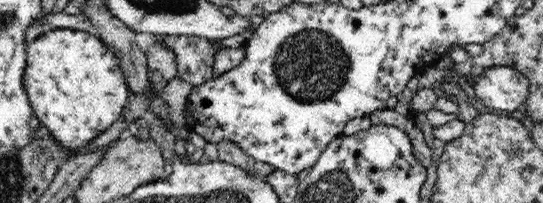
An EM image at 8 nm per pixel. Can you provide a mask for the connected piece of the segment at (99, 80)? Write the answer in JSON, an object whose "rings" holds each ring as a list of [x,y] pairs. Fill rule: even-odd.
{"rings":[[[51,30],[35,39],[28,48],[23,87],[33,113],[41,125],[47,127],[54,141],[67,149],[79,149],[120,120],[130,91],[121,72],[119,59],[99,37],[83,31]]]}

